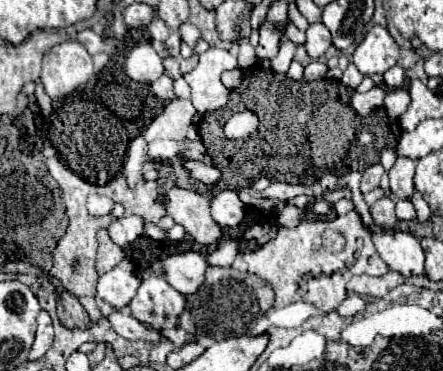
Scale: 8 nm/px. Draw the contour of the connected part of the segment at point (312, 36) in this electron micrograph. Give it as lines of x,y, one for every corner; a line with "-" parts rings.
314,23
314,25
310,25
306,29
304,47
306,47
306,51
308,51
308,55
312,59
314,57
322,57
328,51
330,45
332,45
332,35
330,35
330,31
326,31
324,23

